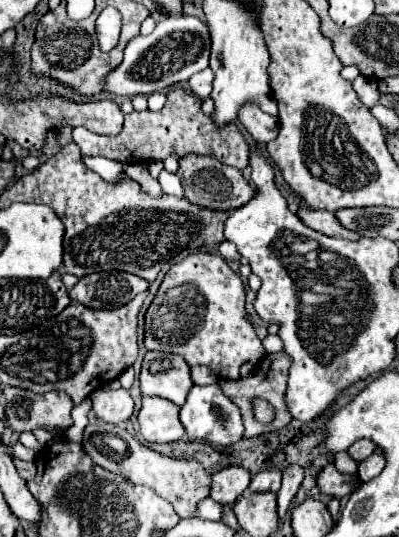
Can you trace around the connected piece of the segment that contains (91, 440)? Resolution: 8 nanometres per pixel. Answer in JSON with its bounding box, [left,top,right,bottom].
[83,422,211,518]

